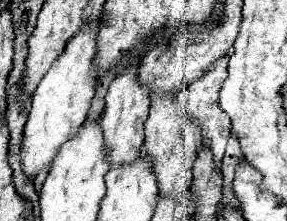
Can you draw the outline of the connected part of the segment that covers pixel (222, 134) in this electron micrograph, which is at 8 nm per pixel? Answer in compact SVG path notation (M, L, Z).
M224 55L222 59L218 59L216 63L212 63L212 65L204 71L204 75L190 85L190 89L188 89L188 91L190 91L190 93L188 93L188 101L186 101L186 105L184 105L186 111L196 119L196 125L198 125L200 131L202 131L202 145L206 145L206 147L212 149L216 167L220 167L220 161L222 161L224 151L226 151L226 143L228 143L228 139L230 139L230 135L232 135L232 121L230 121L230 117L218 107L218 91L220 91L224 79L226 79L228 59L230 59L230 57Z

